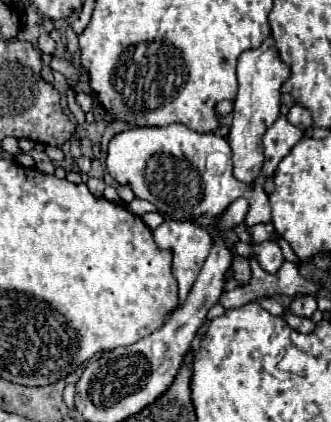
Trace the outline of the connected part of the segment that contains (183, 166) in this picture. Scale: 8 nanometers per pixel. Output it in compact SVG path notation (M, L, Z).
M279 117L263 137L267 149L263 175L259 175L251 185L245 185L233 177L231 147L221 135L203 135L183 123L171 123L165 127L137 127L115 135L109 141L107 171L119 185L129 185L137 199L153 203L159 211L167 213L169 219L177 221L215 217L235 199L247 197L249 211L245 224L251 227L271 221L269 197L263 191L265 179L273 177L279 161L303 135L305 133L299 127L287 123L285 117Z

